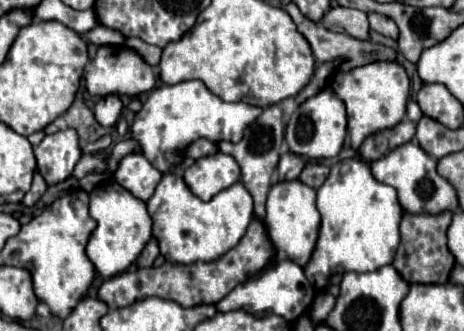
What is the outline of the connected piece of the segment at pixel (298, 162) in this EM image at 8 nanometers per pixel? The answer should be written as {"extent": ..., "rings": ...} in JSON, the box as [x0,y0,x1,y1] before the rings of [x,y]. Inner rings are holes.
{"extent":[278,152,304,180],"rings":[[[286,152],[282,154],[280,158],[280,164],[278,164],[278,180],[294,180],[300,176],[304,168],[304,160],[302,156],[296,156],[294,152]]]}

